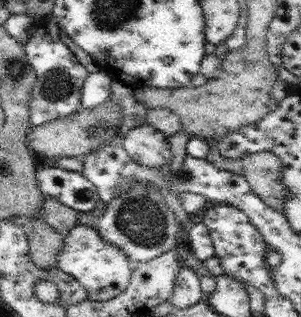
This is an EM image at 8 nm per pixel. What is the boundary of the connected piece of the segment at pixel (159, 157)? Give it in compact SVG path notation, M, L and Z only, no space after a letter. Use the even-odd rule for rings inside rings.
M149 123L126 130L122 145L141 165L161 167L173 159L168 137Z

